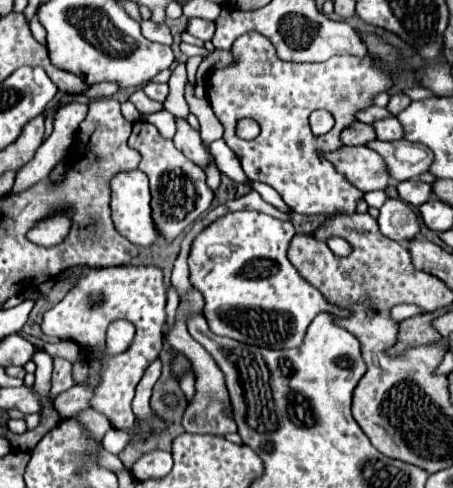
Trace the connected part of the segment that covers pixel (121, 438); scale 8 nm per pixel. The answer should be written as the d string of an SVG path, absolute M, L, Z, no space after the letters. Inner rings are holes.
M110 429L104 437L104 447L108 449L108 452L113 454L122 453L126 449L126 445L132 441L132 435L130 433L124 433L124 431L116 431L116 429Z

